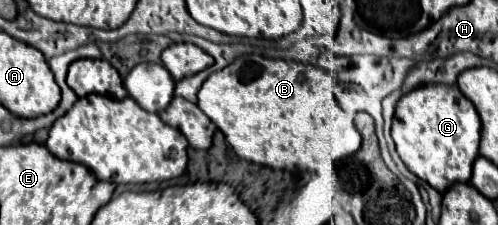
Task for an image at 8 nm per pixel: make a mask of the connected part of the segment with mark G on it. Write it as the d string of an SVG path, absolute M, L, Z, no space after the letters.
M428 83L402 95L396 103L392 139L400 159L416 177L438 191L446 191L452 183L470 179L472 161L478 157L480 119L456 85Z

